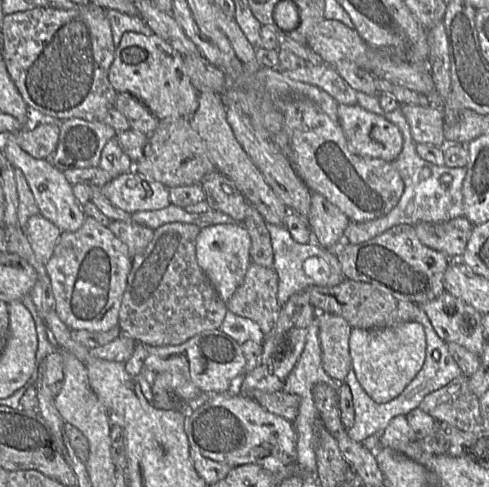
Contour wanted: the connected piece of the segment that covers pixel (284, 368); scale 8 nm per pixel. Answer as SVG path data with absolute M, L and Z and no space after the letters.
M306 291L293 294L280 307L275 325L261 344L261 354L255 368L243 374L242 378L234 379L228 392L237 392L243 396L253 398L254 392L270 393L283 390L287 376L295 367L304 350L308 328L316 314L317 312Z

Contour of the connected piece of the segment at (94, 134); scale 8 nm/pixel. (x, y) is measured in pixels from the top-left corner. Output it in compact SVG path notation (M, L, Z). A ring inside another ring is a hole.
M62 120L57 147L49 161L61 171L98 167L104 146L117 134L102 121Z

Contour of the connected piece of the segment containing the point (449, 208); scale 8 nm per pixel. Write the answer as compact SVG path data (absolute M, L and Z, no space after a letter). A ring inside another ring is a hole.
M357 91L356 97L358 105L362 108L382 116L397 125L400 129L403 137L403 147L400 154L391 163L393 163L393 166L403 180L404 190L400 200L388 214L365 222L350 222L344 232L346 244L366 242L399 224L415 226L419 222L441 223L464 216L462 185L467 169L465 167L452 168L445 165L437 166L422 159L416 153L416 143L411 136L410 126L400 108L386 112L382 109L377 95L368 95L364 92ZM444 174L452 176L450 184L445 185L441 182L441 176Z

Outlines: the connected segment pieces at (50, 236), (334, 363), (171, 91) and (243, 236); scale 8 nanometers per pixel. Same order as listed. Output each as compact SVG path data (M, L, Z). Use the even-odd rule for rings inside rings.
M41 214L31 216L25 227L25 234L32 250L45 265L51 258L61 233L62 231L54 223Z
M319 312L319 341L324 371L338 382L343 382L352 369L349 338L352 327L342 317Z
M132 31L125 32L116 47L108 78L117 93L130 93L159 121L167 118L190 118L199 105L199 92L189 79L183 55L154 33L147 36Z
M217 224L200 230L196 240L196 259L220 298L227 303L242 283L251 263L251 238L242 224Z

